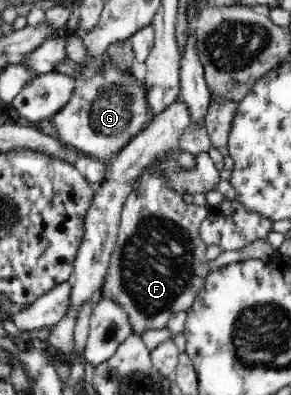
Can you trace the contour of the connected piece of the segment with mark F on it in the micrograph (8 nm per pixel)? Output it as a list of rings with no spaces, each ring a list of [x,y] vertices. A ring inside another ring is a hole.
[[[181,147],[160,151],[136,179],[134,191],[131,192],[122,211],[119,238],[113,249],[108,271],[104,280],[103,295],[111,296],[125,307],[129,320],[133,322],[133,333],[140,334],[144,329],[161,329],[166,327],[168,319],[178,311],[187,311],[201,292],[211,272],[207,260],[207,245],[201,240],[199,225],[207,216],[207,206],[190,204],[183,200],[181,193],[171,186],[171,180],[159,170],[159,165],[172,157],[182,167],[194,169],[198,166],[198,157]]]

